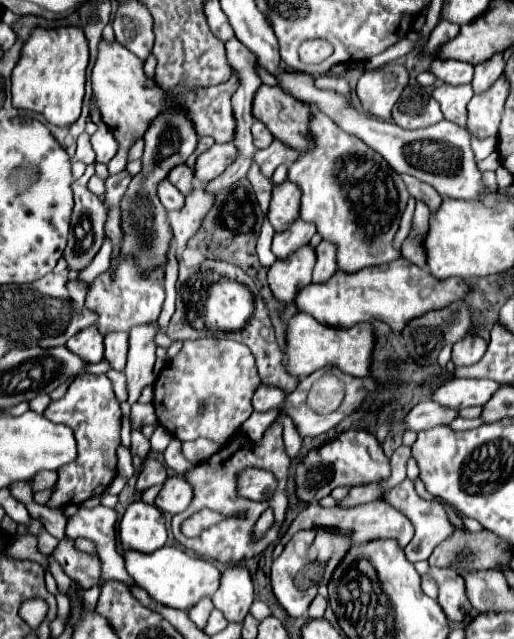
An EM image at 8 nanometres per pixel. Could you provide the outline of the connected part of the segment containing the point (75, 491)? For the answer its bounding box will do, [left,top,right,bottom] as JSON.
[44,374,120,506]

